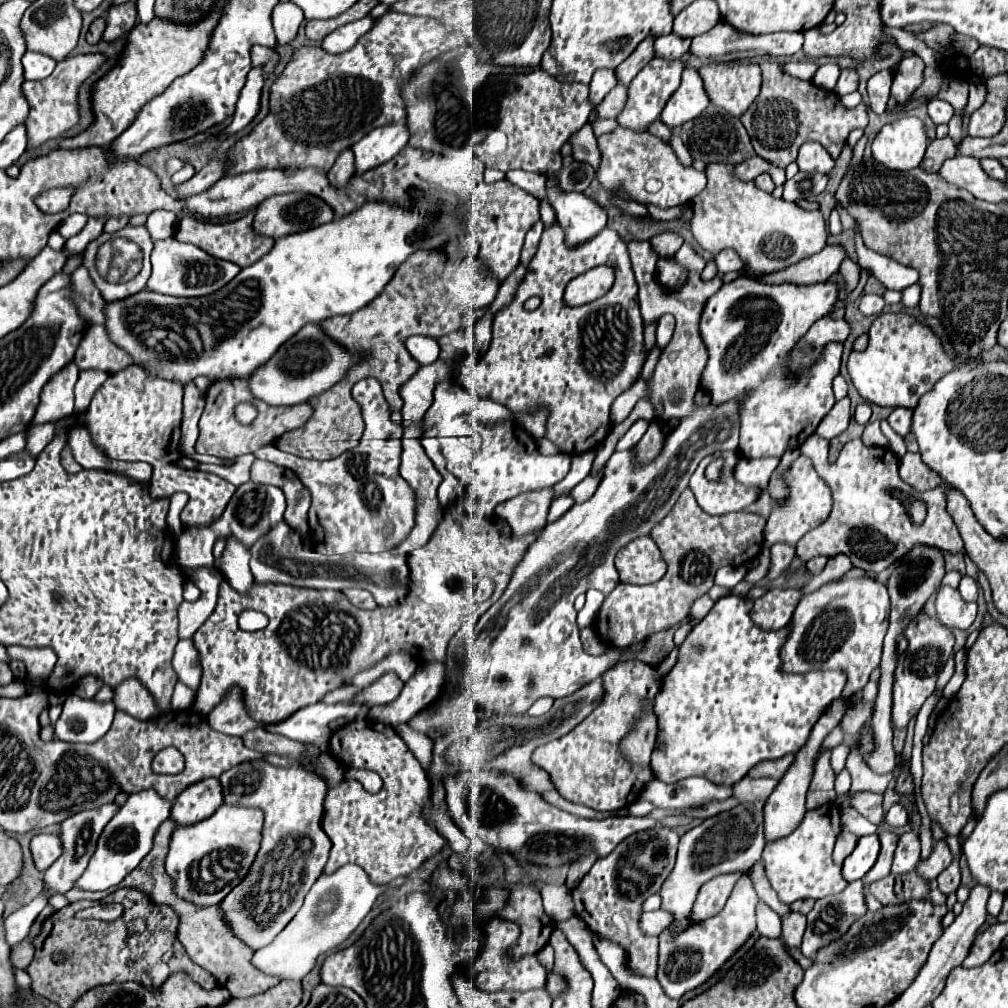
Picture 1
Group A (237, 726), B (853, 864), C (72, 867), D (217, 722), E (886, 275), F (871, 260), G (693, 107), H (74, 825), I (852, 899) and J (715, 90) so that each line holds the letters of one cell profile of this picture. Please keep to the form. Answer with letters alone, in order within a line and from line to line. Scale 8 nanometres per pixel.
A D
B
C H
E F
G
I
J

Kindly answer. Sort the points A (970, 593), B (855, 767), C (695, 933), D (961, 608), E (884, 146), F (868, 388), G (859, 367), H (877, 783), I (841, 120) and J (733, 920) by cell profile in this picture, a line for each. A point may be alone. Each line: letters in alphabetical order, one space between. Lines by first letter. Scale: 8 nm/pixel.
A
B H
C J
D
E
F G
I

